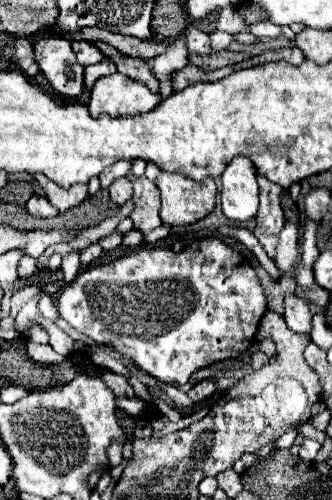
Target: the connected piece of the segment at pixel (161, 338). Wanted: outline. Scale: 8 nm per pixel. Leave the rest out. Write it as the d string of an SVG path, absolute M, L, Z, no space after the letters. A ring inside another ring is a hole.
M213 236L201 238L181 252L143 244L113 262L89 266L63 288L55 304L61 318L77 332L83 332L97 344L115 348L123 358L133 360L141 370L165 384L187 384L195 370L233 358L237 352L235 344L253 340L267 312L267 300L255 270L239 252Z

